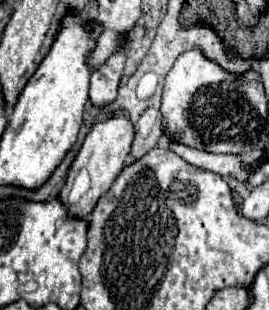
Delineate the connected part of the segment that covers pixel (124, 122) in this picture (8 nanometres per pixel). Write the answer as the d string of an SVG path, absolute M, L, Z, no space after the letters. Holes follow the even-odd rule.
M110 114L106 120L100 120L100 122L96 122L96 124L90 128L90 132L88 132L88 136L86 136L86 140L84 140L84 144L82 144L82 148L80 148L80 152L78 152L74 164L72 164L72 168L70 168L70 174L68 174L68 178L66 178L66 182L64 182L62 190L60 190L60 200L62 200L62 204L68 208L70 216L86 218L86 216L94 210L98 198L100 198L104 192L108 192L108 188L112 186L112 182L116 180L116 176L118 176L118 174L122 172L122 168L126 166L126 156L130 154L132 140L134 140L134 124L132 124L130 118L124 116L124 114L120 114L120 116L118 116L118 114ZM82 168L86 168L88 174L90 174L90 188L88 188L88 192L86 192L84 196L80 196L76 202L70 202L68 196L70 196L74 178L78 176L78 172L80 172Z

